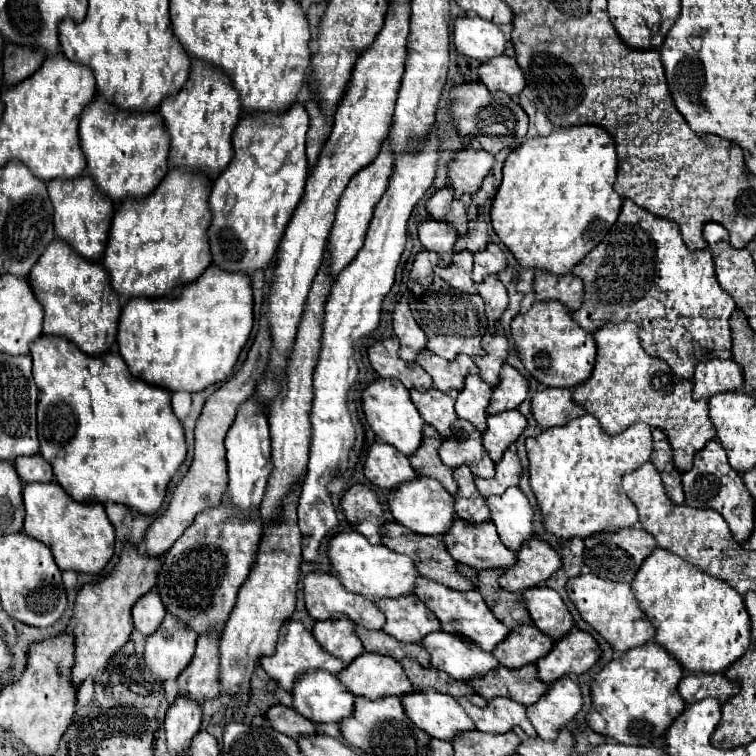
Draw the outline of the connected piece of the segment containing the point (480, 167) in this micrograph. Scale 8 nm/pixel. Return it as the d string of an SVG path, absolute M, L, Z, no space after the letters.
M462 148L448 164L448 180L454 188L454 196L474 194L480 190L484 176L492 170L494 156L484 150Z

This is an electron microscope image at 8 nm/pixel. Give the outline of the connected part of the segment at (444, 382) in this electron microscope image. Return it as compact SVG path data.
M422 348L416 356L416 362L432 376L434 388L440 392L448 392L452 388L462 390L464 378L468 374L478 374L478 366L472 362L470 356L464 356L464 354L460 354L454 362L450 362Z

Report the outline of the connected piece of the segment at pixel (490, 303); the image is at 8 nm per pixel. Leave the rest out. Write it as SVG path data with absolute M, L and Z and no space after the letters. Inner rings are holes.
M486 276L484 282L480 282L476 286L476 290L478 290L478 294L482 296L482 300L486 304L486 318L488 318L490 330L494 330L496 322L500 320L500 316L504 314L504 310L508 306L506 288L496 276Z

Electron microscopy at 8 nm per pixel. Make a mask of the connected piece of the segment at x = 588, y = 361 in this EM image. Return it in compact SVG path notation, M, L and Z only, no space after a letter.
M556 300L534 302L526 314L512 320L512 336L518 358L540 384L550 388L574 388L590 378L596 360L596 342L590 332L574 324L564 304Z

